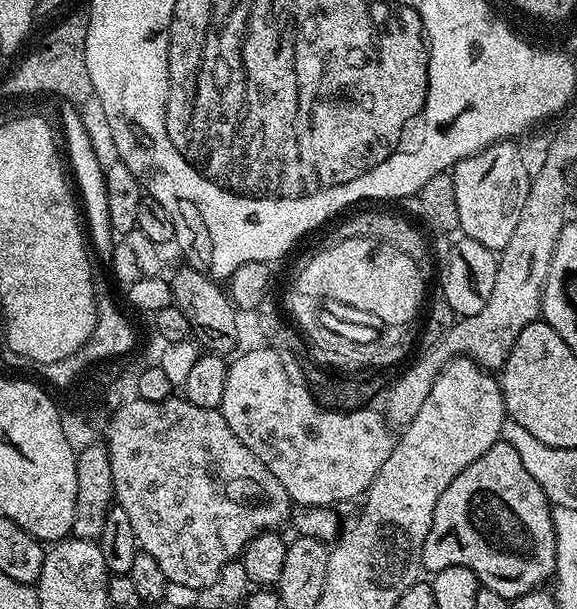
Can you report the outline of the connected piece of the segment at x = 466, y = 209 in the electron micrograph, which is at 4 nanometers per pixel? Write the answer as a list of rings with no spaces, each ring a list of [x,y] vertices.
[[[511,140],[495,142],[480,154],[462,158],[450,171],[457,192],[459,230],[466,237],[477,240],[477,244],[485,244],[485,248],[496,252],[509,244],[509,236],[513,236],[517,220],[521,220],[521,208],[525,208],[525,196],[529,196],[533,177],[515,145]]]

